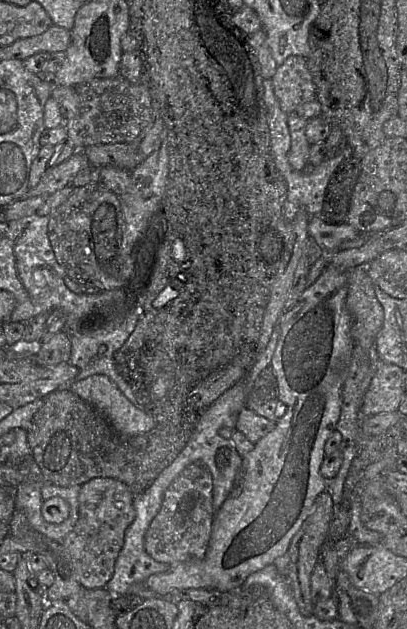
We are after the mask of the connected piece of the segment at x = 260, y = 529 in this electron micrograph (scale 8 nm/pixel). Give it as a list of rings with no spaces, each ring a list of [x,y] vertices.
[[[312,215],[310,217],[308,232],[309,236],[317,242],[317,244],[324,250],[325,254],[330,256],[330,261],[323,270],[322,274],[317,279],[317,281],[313,285],[310,285],[306,288],[306,290],[298,298],[296,304],[289,311],[285,312],[280,319],[280,335],[277,347],[272,357],[270,368],[272,369],[277,380],[277,400],[286,406],[286,412],[280,419],[276,421],[274,429],[269,434],[258,440],[255,443],[254,448],[250,452],[242,456],[243,464],[238,484],[224,501],[220,509],[216,511],[211,539],[204,559],[181,562],[180,564],[171,566],[171,568],[166,572],[151,575],[145,581],[146,586],[150,590],[155,592],[159,597],[167,597],[175,591],[185,589],[206,589],[221,592],[237,591],[242,589],[246,579],[250,575],[263,569],[267,565],[274,563],[277,558],[283,556],[288,551],[292,538],[300,530],[305,520],[311,514],[318,496],[321,495],[323,492],[327,491],[328,481],[320,473],[322,462],[326,456],[324,452],[324,447],[326,441],[336,430],[336,426],[340,418],[342,405],[342,389],[349,374],[353,351],[355,347],[355,341],[352,336],[353,319],[346,307],[346,299],[348,295],[348,272],[341,271],[337,267],[335,267],[331,263],[331,257],[340,250],[344,242],[355,240],[362,236],[362,233],[357,228],[353,227],[348,223],[330,224],[321,215]]]

